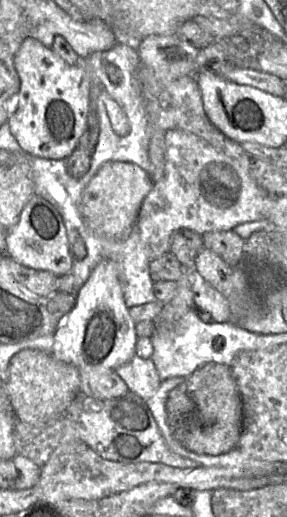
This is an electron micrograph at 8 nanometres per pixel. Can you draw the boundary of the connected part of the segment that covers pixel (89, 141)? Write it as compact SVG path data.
M91 104L87 117L87 128L78 141L77 146L65 159L67 171L74 178L80 178L87 173L90 168L91 156L94 151L99 135L99 121L95 107Z

